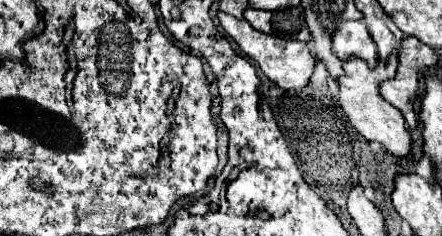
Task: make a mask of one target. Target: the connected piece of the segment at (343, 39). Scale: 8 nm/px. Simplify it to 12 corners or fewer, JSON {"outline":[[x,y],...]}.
{"outline":[[345,20],[333,32],[339,60],[359,56],[375,66],[375,42],[361,20]]}

